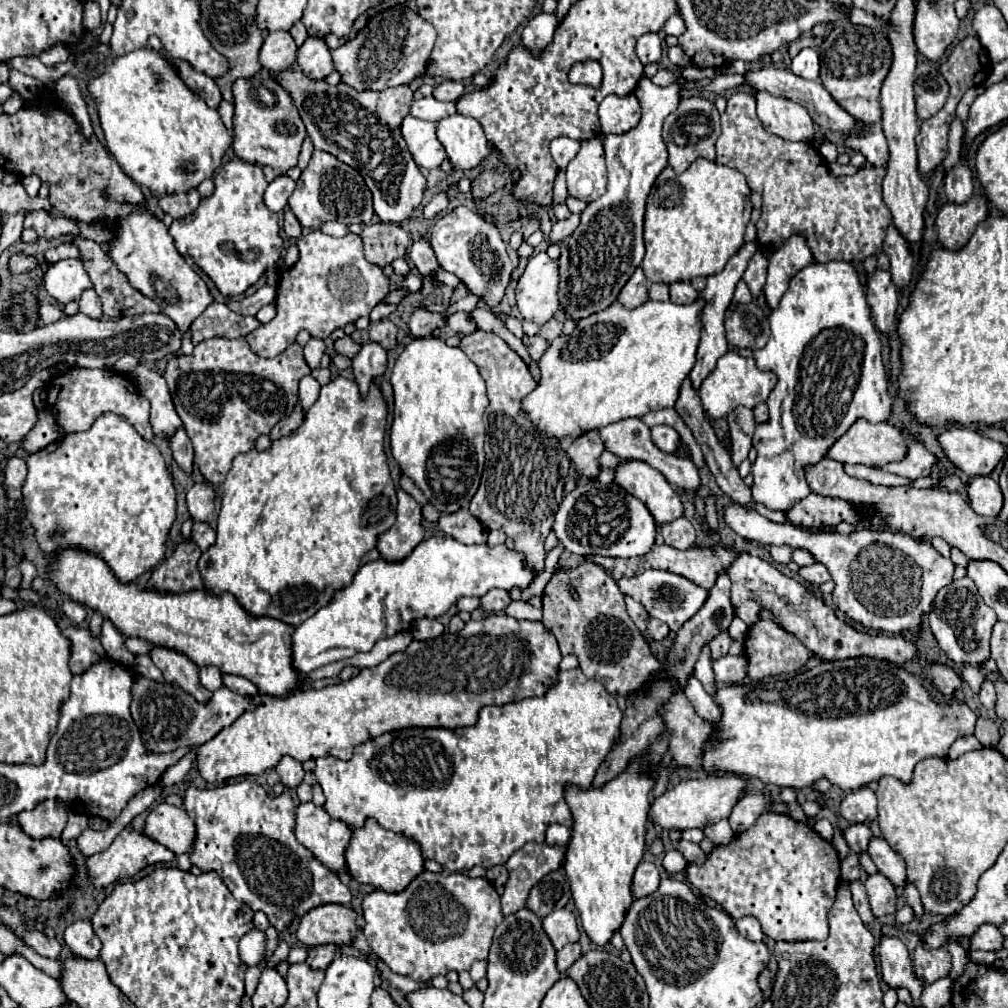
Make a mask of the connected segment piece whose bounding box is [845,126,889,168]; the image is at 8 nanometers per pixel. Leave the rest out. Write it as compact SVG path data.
M869 126L865 130L865 134L857 134L857 136L849 136L845 140L847 146L851 146L853 150L861 152L873 166L881 166L885 168L889 162L889 150L887 150L887 140L883 136L883 130L879 126Z

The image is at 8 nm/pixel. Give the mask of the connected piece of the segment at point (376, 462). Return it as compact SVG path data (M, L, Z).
M335 378L329 384L321 386L321 396L317 398L317 402L309 408L305 422L301 424L301 428L287 436L281 438L277 442L271 444L271 448L267 452L245 452L233 458L233 466L227 474L227 480L223 482L223 500L221 500L221 512L217 518L217 540L213 546L209 546L209 550L205 550L199 558L199 572L201 578L205 582L205 588L211 594L223 594L229 592L237 598L237 602L251 614L251 616L267 616L267 618L275 618L281 620L285 624L291 626L299 626L301 622L305 622L307 618L311 618L321 606L325 606L325 602L329 602L329 598L333 598L333 590L339 590L341 586L347 586L353 580L353 574L359 570L361 566L361 558L377 546L377 536L383 534L385 530L389 530L395 522L395 510L397 510L397 492L393 486L393 480L389 476L389 468L387 468L387 454L385 454L385 426L387 426L387 406L385 400L381 396L379 386L371 386L367 396L359 394L357 384L347 378Z

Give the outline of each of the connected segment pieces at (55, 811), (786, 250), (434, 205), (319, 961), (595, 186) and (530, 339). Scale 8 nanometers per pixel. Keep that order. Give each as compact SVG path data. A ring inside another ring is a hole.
M45 800L35 810L19 814L19 826L35 840L59 838L67 824L69 808L61 800Z
M795 234L789 238L781 248L777 248L771 258L769 258L769 270L767 270L767 282L763 288L763 294L767 298L767 304L771 310L775 310L781 302L781 296L789 288L791 278L809 266L811 260L811 250L805 244L805 238Z
M445 186L425 208L423 208L423 216L427 216L427 218L433 218L435 214L439 214L439 212L443 212L445 208L447 208L447 202L449 202L449 198L447 198L447 192L449 192L449 186Z
M325 944L325 946L315 946L315 948L309 948L309 956L307 956L307 964L313 968L313 970L325 970L331 960L335 958L335 946L333 944Z
M599 138L581 142L579 154L567 166L569 196L593 202L605 194L605 184L607 184L605 152Z
M523 336L523 344L525 344L529 356L531 356L533 360L537 360L537 358L541 358L541 354L545 352L547 340L541 338L541 336Z

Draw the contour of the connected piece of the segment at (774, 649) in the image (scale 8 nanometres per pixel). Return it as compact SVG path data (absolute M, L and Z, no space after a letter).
M769 610L759 612L759 620L747 630L745 634L745 658L749 662L749 672L747 676L751 680L761 680L763 676L779 676L779 674L789 674L807 664L807 660L813 656L809 648L805 648L795 634L787 632L781 628Z

